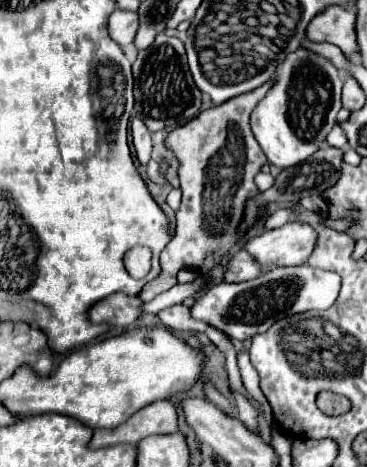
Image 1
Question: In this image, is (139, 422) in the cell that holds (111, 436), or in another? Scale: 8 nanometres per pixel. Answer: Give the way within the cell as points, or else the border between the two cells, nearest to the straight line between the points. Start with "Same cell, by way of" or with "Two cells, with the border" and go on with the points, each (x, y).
Same cell, by way of (125, 429)

